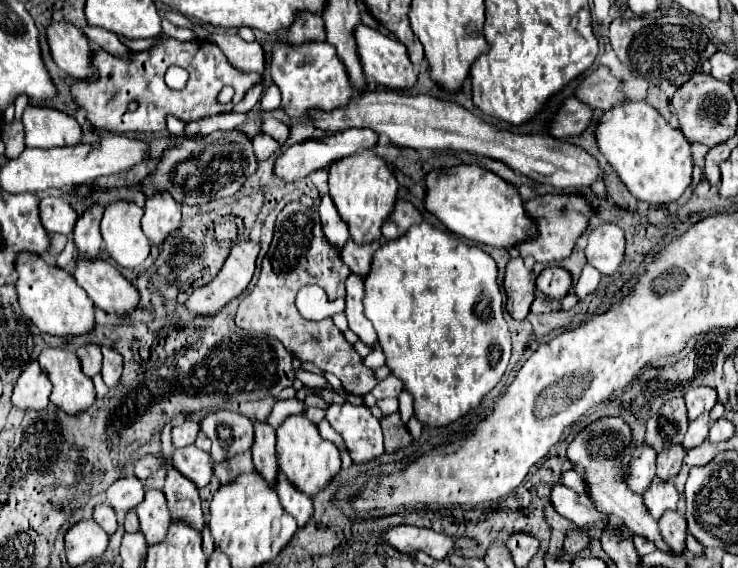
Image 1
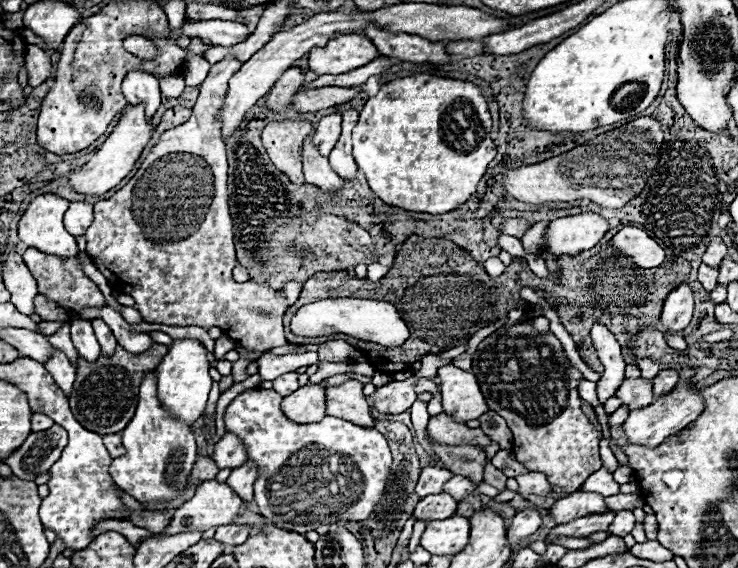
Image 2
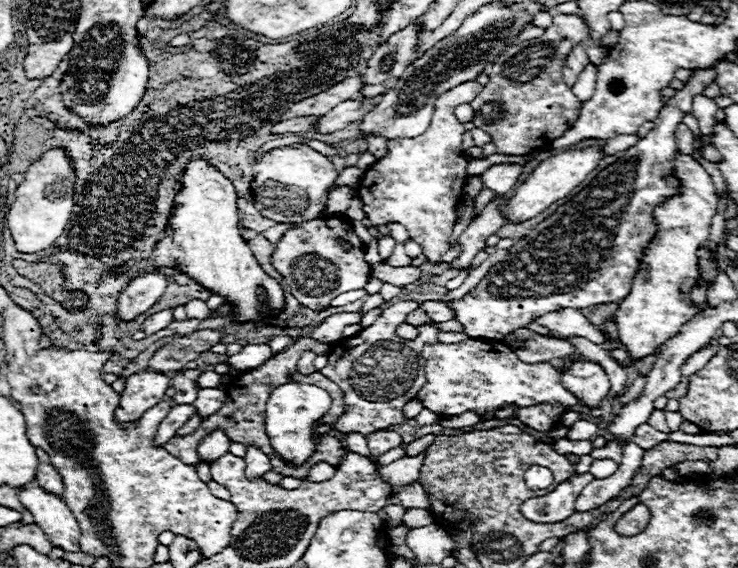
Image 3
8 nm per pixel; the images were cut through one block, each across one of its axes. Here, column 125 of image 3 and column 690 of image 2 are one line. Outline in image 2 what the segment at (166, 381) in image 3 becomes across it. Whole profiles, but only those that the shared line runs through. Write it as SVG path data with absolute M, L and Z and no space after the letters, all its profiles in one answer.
M680 382L672 394L666 394L664 398L658 398L656 402L652 402L646 408L640 410L632 410L630 416L626 418L626 422L622 424L622 430L628 438L628 442L638 444L638 446L648 446L648 448L656 448L660 446L668 436L680 432L682 428L686 428L690 422L694 422L700 412L704 410L704 402L700 398L700 390L690 388L690 382Z

